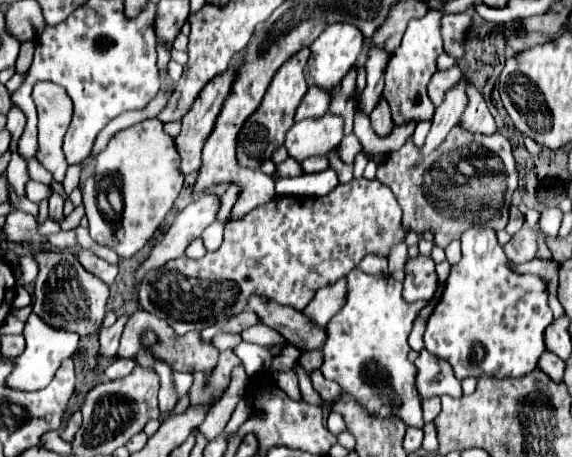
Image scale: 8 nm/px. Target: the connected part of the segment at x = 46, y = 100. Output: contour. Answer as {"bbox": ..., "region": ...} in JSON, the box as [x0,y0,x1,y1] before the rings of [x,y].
{"bbox":[33,81,73,183],"region":[[[41,81],[33,87],[33,101],[37,105],[37,113],[39,113],[39,149],[37,149],[37,159],[39,163],[49,169],[53,173],[53,179],[59,183],[63,183],[65,177],[65,155],[61,151],[61,143],[63,143],[63,135],[71,123],[71,115],[73,115],[73,103],[69,99],[69,95],[63,91],[63,87],[51,83],[51,81]]]}

